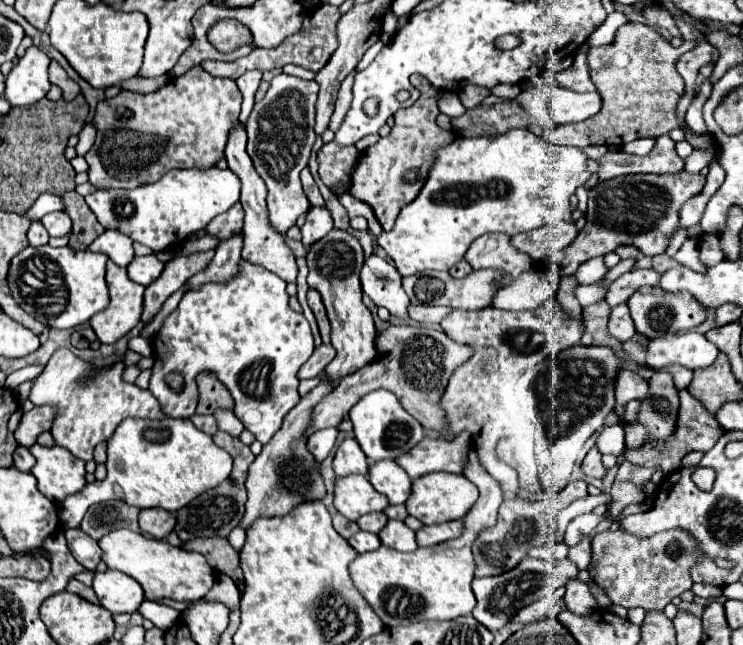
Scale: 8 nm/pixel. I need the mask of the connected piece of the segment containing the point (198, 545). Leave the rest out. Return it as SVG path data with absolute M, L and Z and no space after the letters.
M194 537L186 543L182 543L182 547L186 551L202 553L210 561L212 569L228 575L236 585L244 585L242 569L240 568L240 555L238 555L236 549L232 549L228 539L222 539L222 537L212 537L212 539Z

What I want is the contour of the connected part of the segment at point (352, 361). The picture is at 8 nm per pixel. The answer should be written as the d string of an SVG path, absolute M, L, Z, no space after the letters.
M332 229L322 241L316 241L310 247L306 261L308 261L308 267L310 267L308 285L322 295L322 301L326 305L328 319L330 319L330 325L332 325L332 347L336 349L336 357L326 365L324 377L330 383L338 383L342 377L356 373L360 367L364 367L366 363L370 363L374 359L374 333L376 333L376 329L374 329L372 313L362 303L362 289L360 289L360 269L364 265L364 253L362 253L360 243L352 235L348 235L346 231Z

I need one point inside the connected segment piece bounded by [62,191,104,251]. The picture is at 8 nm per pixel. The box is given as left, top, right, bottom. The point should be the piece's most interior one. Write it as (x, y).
(86, 228)

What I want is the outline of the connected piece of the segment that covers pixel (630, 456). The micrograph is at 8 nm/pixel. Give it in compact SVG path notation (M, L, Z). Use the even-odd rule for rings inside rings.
M682 389L680 391L680 413L678 413L678 425L676 425L676 431L674 435L662 443L662 445L656 445L656 447L642 447L642 449L626 449L624 451L624 459L634 463L634 465L640 465L640 467L660 467L664 473L670 473L674 469L680 469L680 461L686 453L690 451L708 451L714 447L714 443L720 439L722 435L722 427L718 425L718 421L714 417L710 417L710 413L706 413L706 407L694 399L688 389Z

